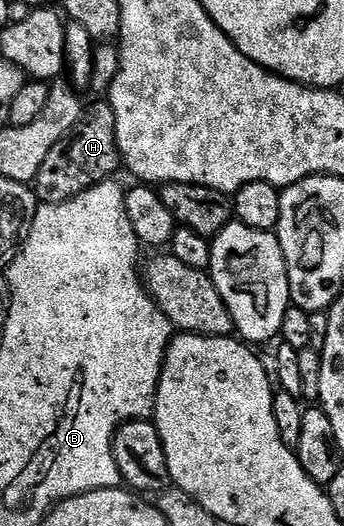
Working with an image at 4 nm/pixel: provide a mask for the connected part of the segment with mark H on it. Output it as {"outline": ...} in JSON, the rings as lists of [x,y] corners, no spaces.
{"outline":[[[98,100],[95,106],[85,107],[82,121],[74,125],[68,136],[56,140],[52,152],[48,152],[44,164],[40,164],[40,172],[32,183],[34,197],[47,206],[59,206],[93,186],[113,179],[118,166],[120,170],[122,165],[122,154],[116,144],[116,116],[109,101]]]}

